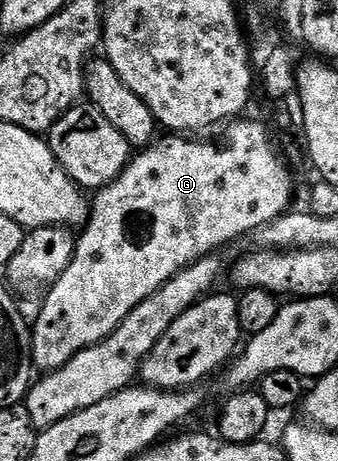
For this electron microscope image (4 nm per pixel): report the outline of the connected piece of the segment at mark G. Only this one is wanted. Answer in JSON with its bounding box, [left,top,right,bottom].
[32,120,293,372]

